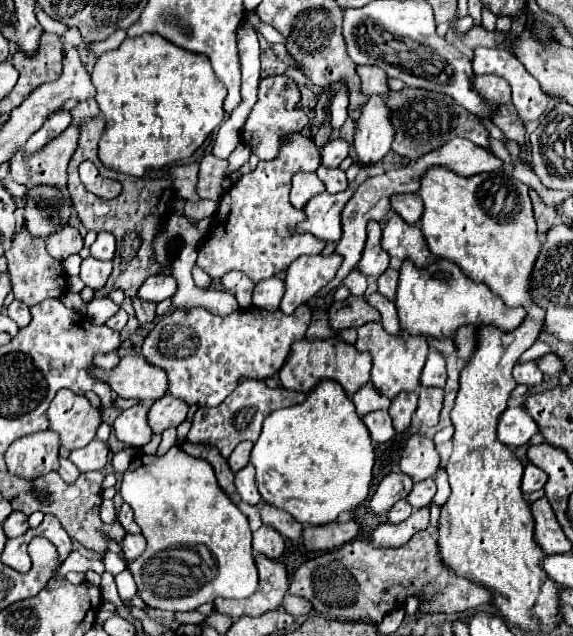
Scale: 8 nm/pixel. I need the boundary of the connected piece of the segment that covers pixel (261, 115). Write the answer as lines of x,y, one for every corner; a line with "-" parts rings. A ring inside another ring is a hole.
269,76
259,80
259,100
253,106
245,126
243,126
243,140
245,144
253,146
253,154
259,156
259,160
273,160
277,156
279,140
291,132
299,132
303,126
307,126
309,118
303,110
295,108
299,102
299,90
295,82
287,76

